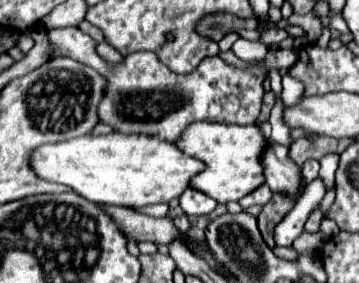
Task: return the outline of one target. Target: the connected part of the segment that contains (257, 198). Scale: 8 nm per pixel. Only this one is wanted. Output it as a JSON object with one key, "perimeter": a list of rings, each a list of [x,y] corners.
{"perimeter":[[[261,185],[259,189],[255,189],[255,191],[249,193],[247,197],[243,197],[243,199],[239,201],[239,205],[241,205],[243,209],[247,209],[247,207],[251,207],[251,205],[267,205],[271,197],[273,197],[271,189],[269,189],[267,185]]]}

